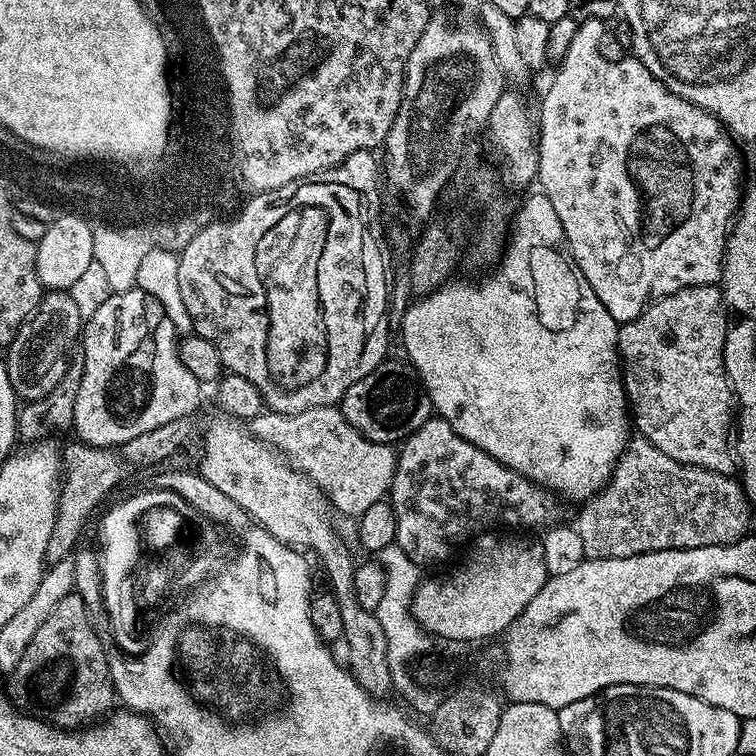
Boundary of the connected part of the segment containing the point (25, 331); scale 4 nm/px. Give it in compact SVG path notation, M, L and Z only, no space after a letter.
M68 290L45 291L39 309L25 320L6 349L10 386L14 386L21 401L37 400L50 394L50 390L58 386L62 374L66 374L68 362L82 336L82 316L80 320L80 308L72 295Z

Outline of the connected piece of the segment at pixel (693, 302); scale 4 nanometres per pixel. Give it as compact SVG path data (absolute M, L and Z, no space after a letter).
M717 285L690 286L661 300L653 300L642 314L638 314L638 318L619 325L616 343L622 365L624 394L628 398L630 420L635 431L658 446L662 454L678 458L678 462L725 474L734 468L734 456L730 451L734 397L724 369L724 343L730 327L727 315L724 293Z

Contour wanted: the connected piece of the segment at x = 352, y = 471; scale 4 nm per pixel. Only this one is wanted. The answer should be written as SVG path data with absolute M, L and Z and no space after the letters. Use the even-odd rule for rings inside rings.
M318 406L314 410L302 410L300 413L282 414L265 410L259 412L250 422L250 427L259 440L281 452L285 460L310 477L328 497L331 507L336 508L344 518L359 518L373 504L383 501L389 495L392 486L392 475L396 473L397 449L391 444L379 444L368 440L340 413L339 407Z

